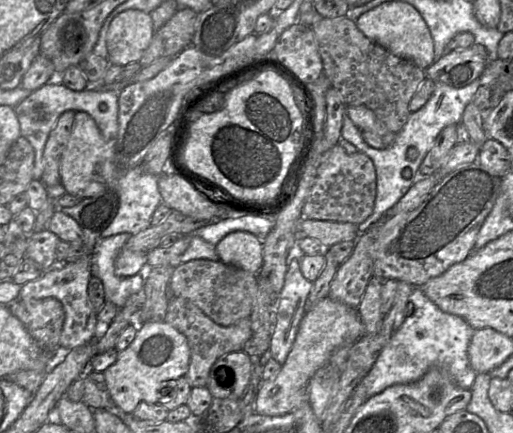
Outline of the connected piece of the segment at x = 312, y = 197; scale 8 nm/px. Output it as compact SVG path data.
M337 143L323 156L315 181L302 210L302 219L350 222L359 225L370 216L376 197L373 161L361 151L347 154Z

